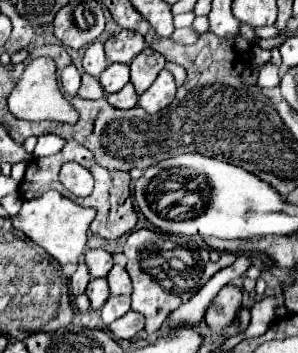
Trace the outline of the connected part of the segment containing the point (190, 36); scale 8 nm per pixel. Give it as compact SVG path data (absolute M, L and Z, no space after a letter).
M190 26L190 28L180 28L180 30L176 30L174 36L172 36L172 40L176 40L178 44L192 44L192 42L196 42L200 36L202 36L202 34L198 34L198 32Z

